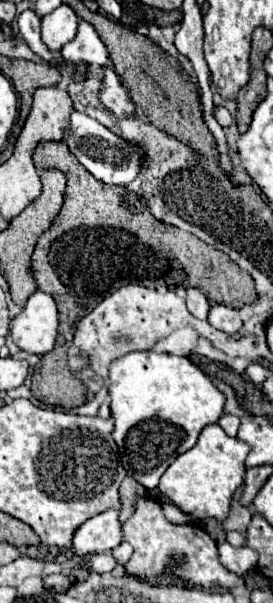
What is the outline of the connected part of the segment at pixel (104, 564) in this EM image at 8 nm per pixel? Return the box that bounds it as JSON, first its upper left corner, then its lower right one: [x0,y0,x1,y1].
[92,552,120,572]

